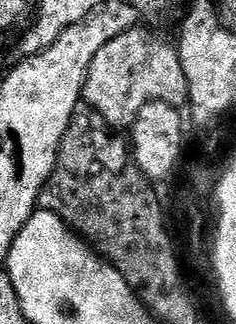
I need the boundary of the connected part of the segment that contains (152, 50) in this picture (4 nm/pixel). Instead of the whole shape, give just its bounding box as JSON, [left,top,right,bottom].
[82,30,189,129]

